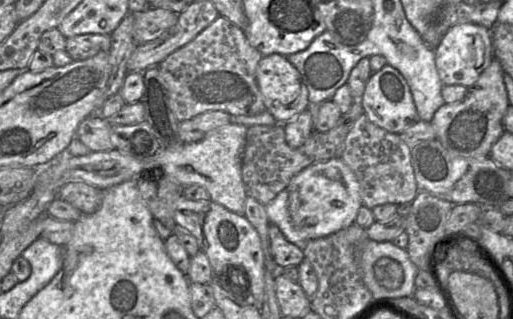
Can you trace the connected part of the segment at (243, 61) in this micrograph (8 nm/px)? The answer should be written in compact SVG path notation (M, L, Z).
M218 16L193 40L169 54L158 64L170 98L170 108L178 122L207 111L252 116L265 110L256 71L262 54L252 47L243 30Z

